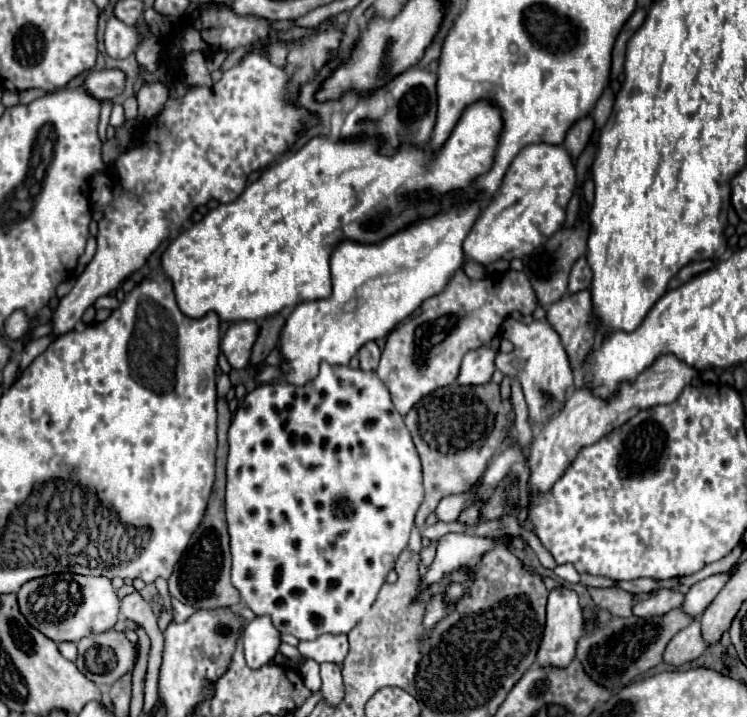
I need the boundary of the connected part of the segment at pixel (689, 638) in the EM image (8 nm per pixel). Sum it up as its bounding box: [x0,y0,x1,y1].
[664,620,706,666]

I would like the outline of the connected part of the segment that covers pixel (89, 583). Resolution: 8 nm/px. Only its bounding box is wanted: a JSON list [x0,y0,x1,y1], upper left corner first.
[18,574,120,644]

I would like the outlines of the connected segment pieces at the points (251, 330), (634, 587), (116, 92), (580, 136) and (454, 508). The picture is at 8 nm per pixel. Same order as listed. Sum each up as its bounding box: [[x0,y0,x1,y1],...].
[[222,322,258,370],[616,578,678,594],[84,68,126,100],[564,118,594,162],[434,494,468,522]]

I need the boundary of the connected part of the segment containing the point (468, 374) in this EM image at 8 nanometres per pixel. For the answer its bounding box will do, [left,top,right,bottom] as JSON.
[458,338,500,386]

